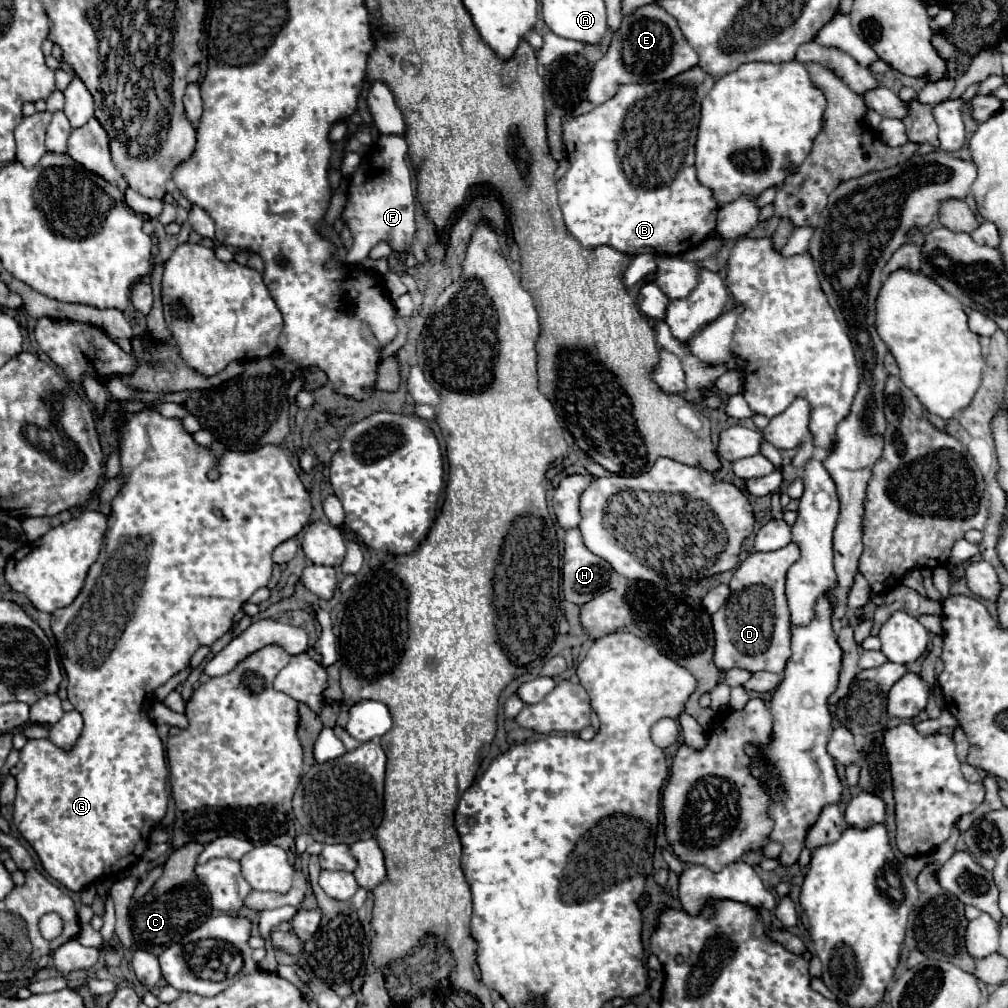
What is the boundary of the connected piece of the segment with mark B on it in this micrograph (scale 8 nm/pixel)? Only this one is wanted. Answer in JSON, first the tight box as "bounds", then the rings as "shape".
{"bounds":[558,65,720,255],"shape":[[[696,65],[686,69],[686,73],[680,73],[678,77],[672,77],[670,81],[658,81],[658,83],[646,83],[646,85],[622,85],[622,89],[618,89],[618,93],[610,101],[596,105],[590,113],[584,113],[564,123],[564,145],[566,145],[566,157],[570,161],[570,169],[558,181],[558,201],[560,201],[560,209],[568,231],[580,241],[582,247],[610,245],[626,255],[638,255],[642,251],[680,255],[700,245],[708,237],[708,233],[714,231],[716,211],[720,205],[712,199],[712,193],[698,183],[696,167],[694,167],[694,145],[696,145],[696,133],[700,123],[700,105],[702,105],[702,99],[708,95],[708,91],[714,87],[714,83],[716,83],[716,77],[712,77],[702,67]]]}

